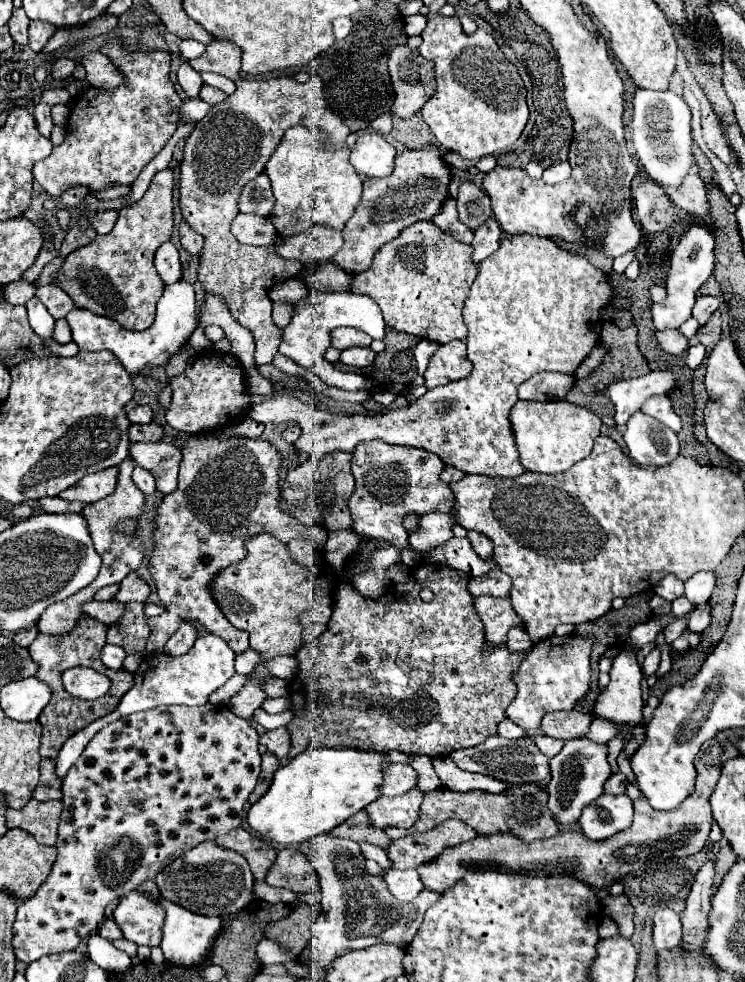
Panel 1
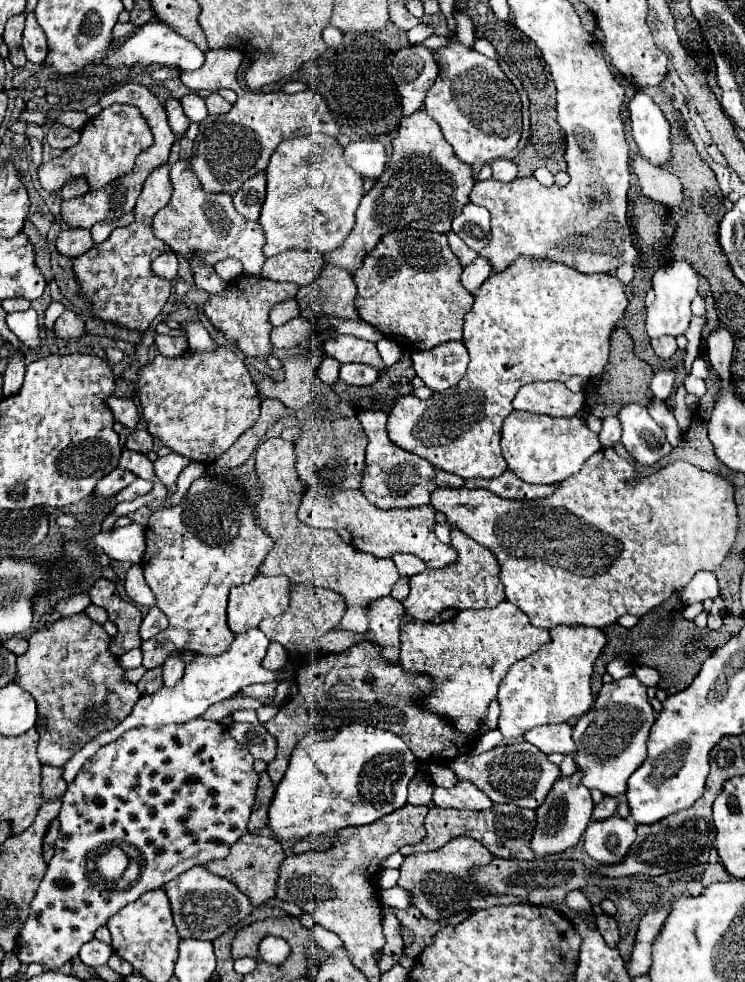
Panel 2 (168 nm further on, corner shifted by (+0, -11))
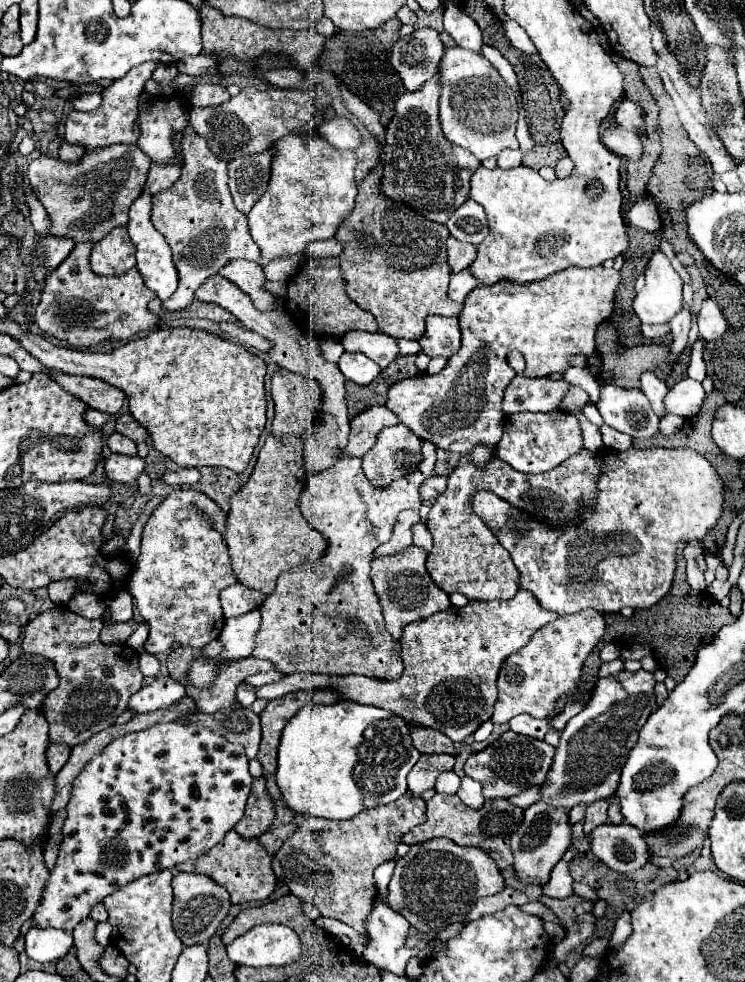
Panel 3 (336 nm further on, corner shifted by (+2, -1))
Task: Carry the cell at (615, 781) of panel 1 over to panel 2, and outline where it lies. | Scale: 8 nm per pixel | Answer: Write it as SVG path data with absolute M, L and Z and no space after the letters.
M603 797L603 801L599 805L595 805L593 813L591 813L591 821L603 821L613 817L617 811L617 799L615 797Z

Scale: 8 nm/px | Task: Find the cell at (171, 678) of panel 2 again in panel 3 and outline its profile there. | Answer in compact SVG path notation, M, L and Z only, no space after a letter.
M159 675L129 699L129 709L137 713L165 709L177 703L181 697L185 697L185 687L169 675Z

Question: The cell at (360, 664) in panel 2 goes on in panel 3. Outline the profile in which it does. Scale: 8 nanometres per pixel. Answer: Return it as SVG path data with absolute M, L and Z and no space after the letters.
M295 691L291 695L285 695L281 699L273 699L267 703L267 707L261 713L261 729L263 729L263 739L259 747L257 759L263 765L263 775L267 779L267 791L275 801L281 799L277 781L275 781L275 771L277 771L277 747L281 739L281 731L287 725L287 721L301 711L305 705L331 705L335 701L345 701L337 691Z

